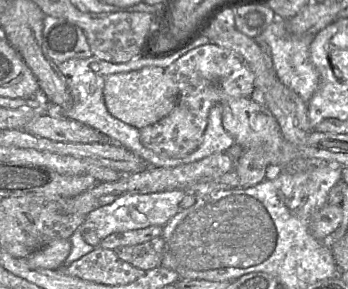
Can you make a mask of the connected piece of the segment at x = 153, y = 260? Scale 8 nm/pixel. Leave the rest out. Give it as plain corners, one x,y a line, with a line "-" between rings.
154,237
138,245
113,249
120,259
145,272
160,266
164,249
162,237

